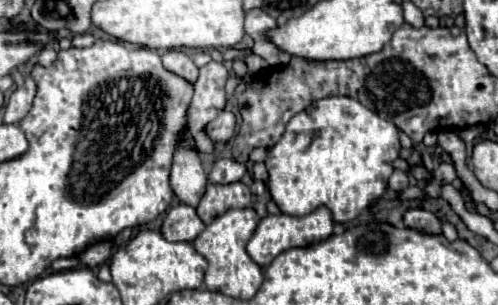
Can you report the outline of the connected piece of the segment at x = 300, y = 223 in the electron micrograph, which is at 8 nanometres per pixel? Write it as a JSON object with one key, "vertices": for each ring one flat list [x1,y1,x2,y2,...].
{"vertices":[[320,206,314,212,306,214,306,216,288,216,288,214,278,214,278,216,266,216,258,222,258,228,254,232,254,236,250,238,246,250,250,254,250,258,260,264,260,266,268,266,280,252,288,250,288,248,296,248,296,246,310,246,314,242,326,240,332,234,332,214,328,208]]}

